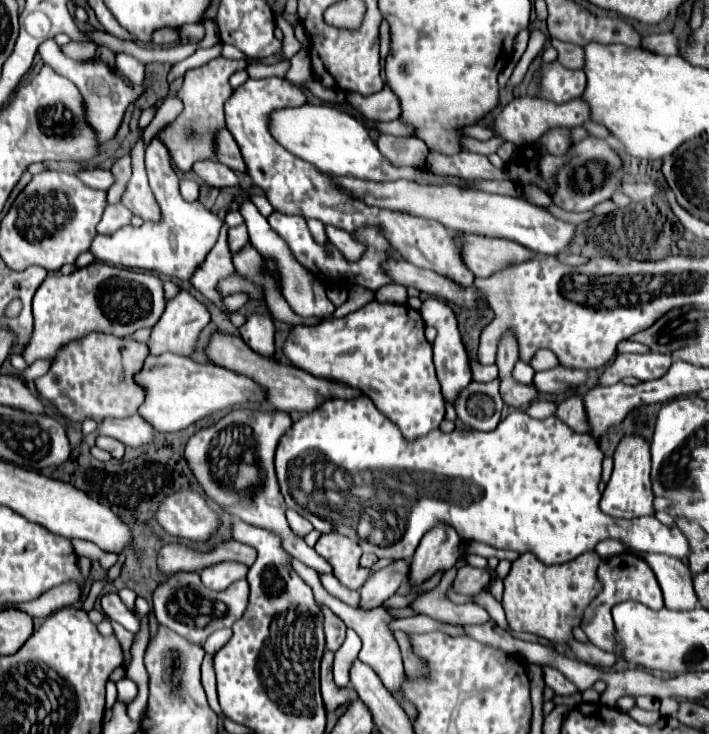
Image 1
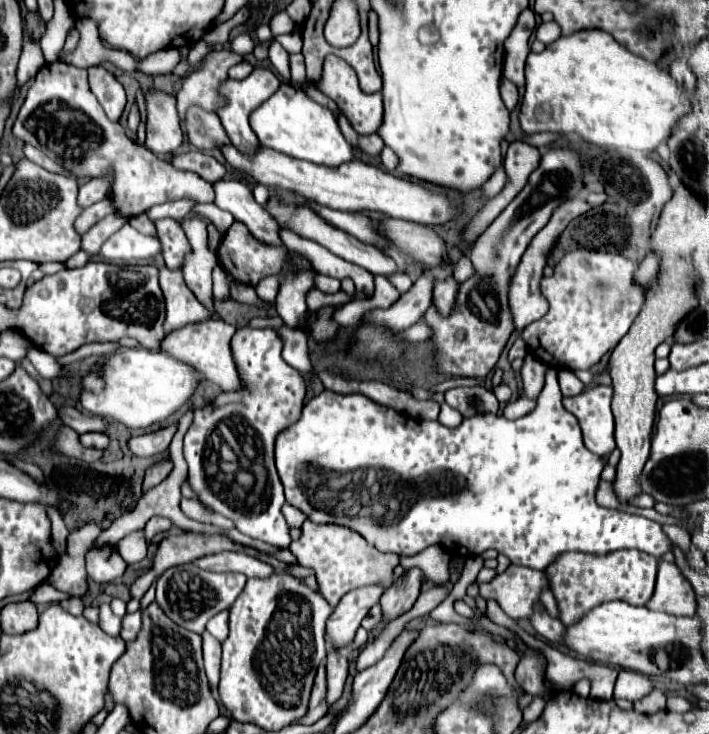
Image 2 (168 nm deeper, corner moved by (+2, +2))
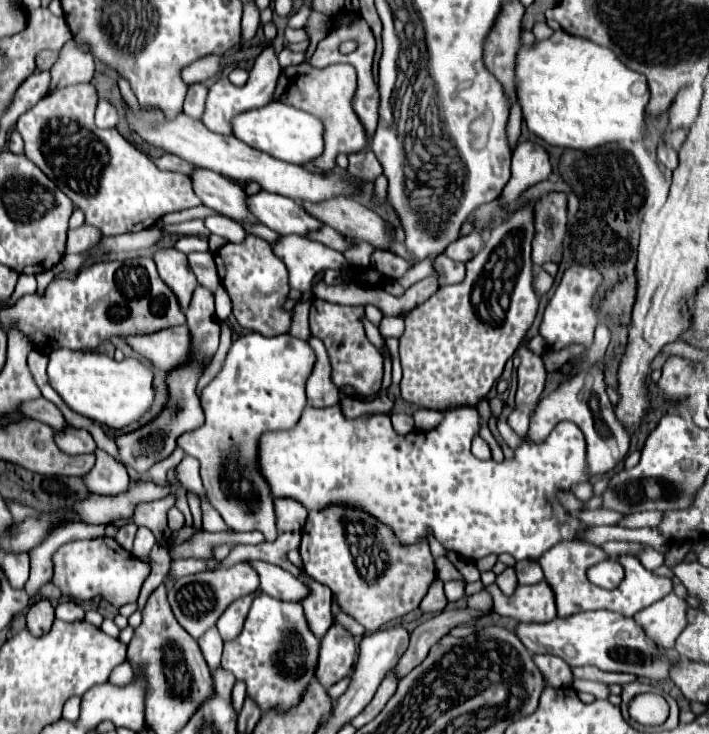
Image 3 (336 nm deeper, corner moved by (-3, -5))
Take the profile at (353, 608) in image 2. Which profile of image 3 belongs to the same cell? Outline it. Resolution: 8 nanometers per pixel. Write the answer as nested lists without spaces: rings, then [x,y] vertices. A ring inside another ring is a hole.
[[[331,625],[319,647],[319,661],[315,669],[315,681],[325,689],[341,681],[351,673],[355,665],[353,635],[339,625]]]

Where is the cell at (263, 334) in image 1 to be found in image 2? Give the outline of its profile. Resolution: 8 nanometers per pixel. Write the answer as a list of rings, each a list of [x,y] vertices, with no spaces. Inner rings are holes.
[[[244,326],[234,334],[234,342],[230,346],[234,346],[238,370],[242,370],[242,378],[250,382],[250,390],[246,390],[246,394],[224,392],[216,398],[212,408],[200,408],[194,412],[192,426],[184,436],[184,460],[188,462],[188,484],[196,492],[200,502],[204,502],[214,512],[230,518],[240,532],[264,540],[280,550],[286,550],[290,548],[292,538],[290,528],[280,512],[286,498],[274,466],[274,442],[282,430],[286,430],[300,418],[306,386],[300,372],[282,360],[280,356],[282,340],[274,330]]]

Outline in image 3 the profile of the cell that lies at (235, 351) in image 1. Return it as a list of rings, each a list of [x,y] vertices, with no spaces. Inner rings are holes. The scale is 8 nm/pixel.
[[[185,325],[167,327],[149,335],[123,335],[121,339],[161,371],[181,365],[189,355],[191,341]]]

